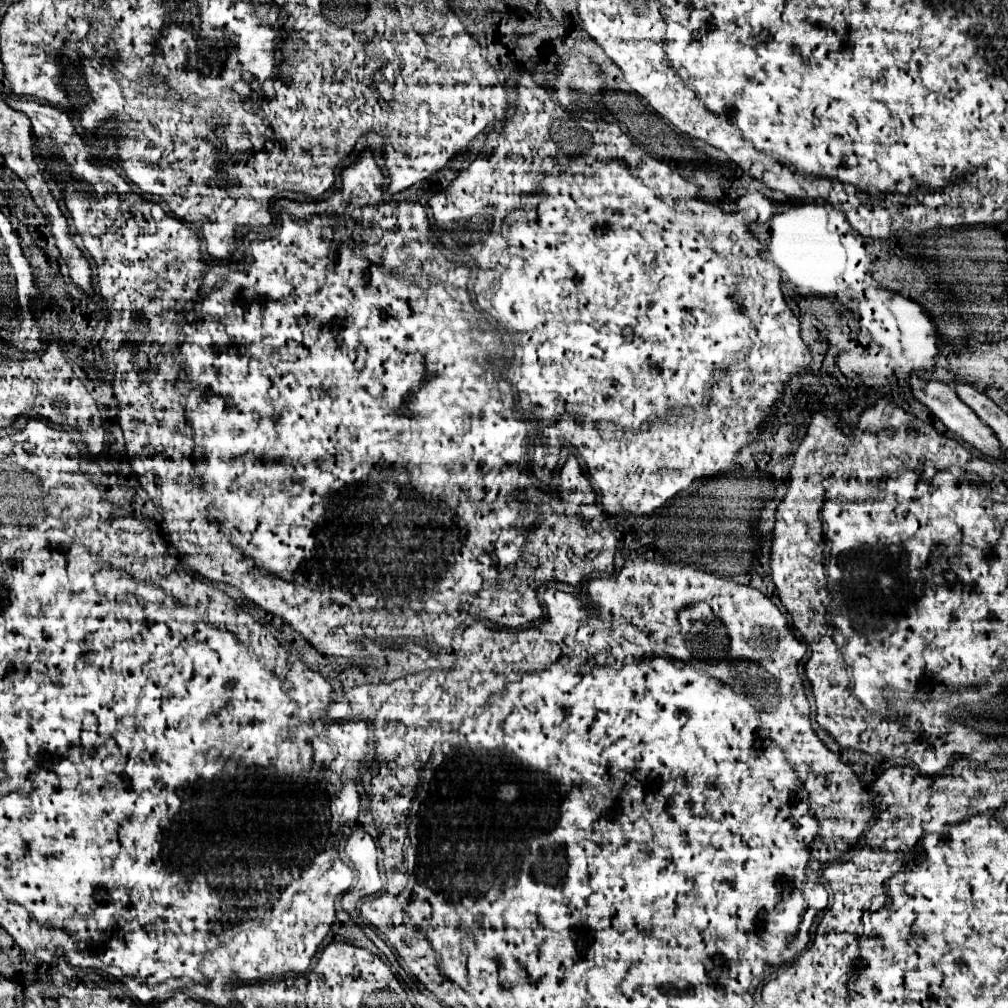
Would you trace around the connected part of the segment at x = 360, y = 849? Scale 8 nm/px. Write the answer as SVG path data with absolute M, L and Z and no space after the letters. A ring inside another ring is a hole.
M356 829L346 843L346 855L354 863L356 871L360 871L360 887L368 893L378 893L382 889L382 879L378 873L378 849L374 839L364 831ZM364 877L370 877L372 883L364 883Z

